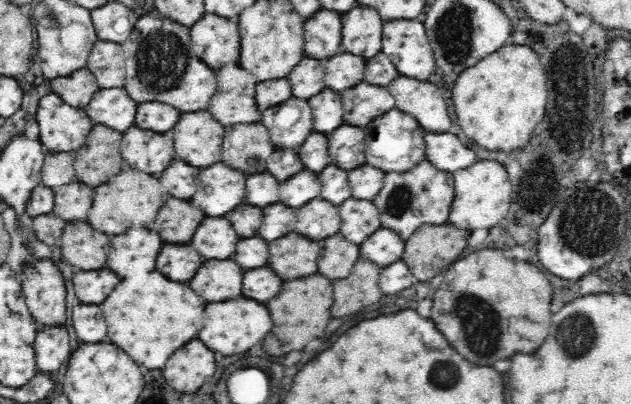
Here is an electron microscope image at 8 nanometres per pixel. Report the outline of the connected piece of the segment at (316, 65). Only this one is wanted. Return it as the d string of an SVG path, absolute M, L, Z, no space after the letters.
M304 58L290 74L288 80L292 84L292 94L296 98L310 98L322 92L324 84L324 66L320 60L314 58Z

